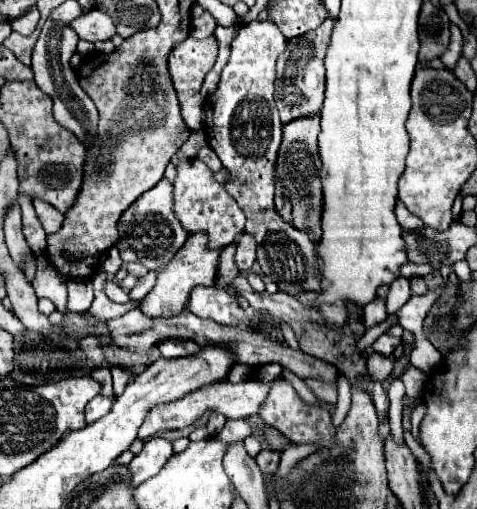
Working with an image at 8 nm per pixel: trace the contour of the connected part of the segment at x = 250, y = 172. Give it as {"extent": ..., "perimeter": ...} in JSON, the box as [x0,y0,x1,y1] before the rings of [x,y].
{"extent":[205,21,321,295],"perimeter":[[[251,21],[247,25],[239,27],[237,37],[231,43],[231,57],[227,65],[221,71],[221,81],[217,85],[217,91],[209,97],[205,105],[205,127],[211,149],[221,159],[223,167],[229,173],[229,179],[225,183],[227,193],[237,201],[237,205],[243,209],[247,223],[245,233],[253,235],[257,241],[257,261],[261,265],[261,271],[269,275],[279,289],[287,291],[289,295],[299,295],[301,291],[319,291],[321,281],[317,275],[317,257],[315,257],[315,245],[309,239],[307,233],[295,229],[293,225],[285,223],[281,215],[275,209],[275,161],[281,145],[281,121],[275,107],[275,61],[277,57],[287,49],[287,39],[275,23],[271,21]]]}

